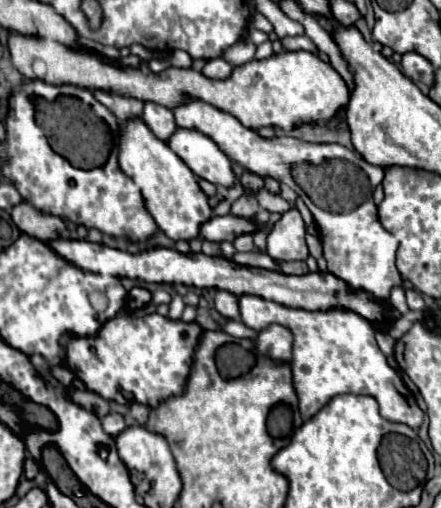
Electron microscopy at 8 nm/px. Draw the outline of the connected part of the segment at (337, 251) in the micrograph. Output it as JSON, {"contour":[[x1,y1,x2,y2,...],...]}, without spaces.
{"contour":[[303,195,305,205,315,217,319,239,323,245,323,255,327,259,327,271,343,279,353,289,363,289,375,299,389,301,389,291,395,285,401,285,401,275,395,267,395,237,379,223,377,207,373,201,365,201,357,211,349,213,329,213,313,205,313,201]]}

